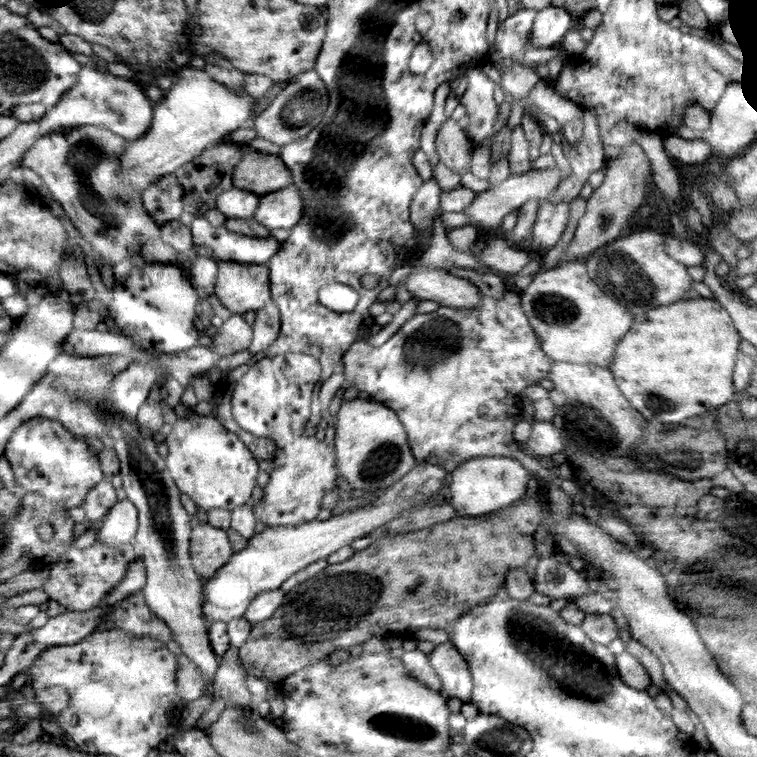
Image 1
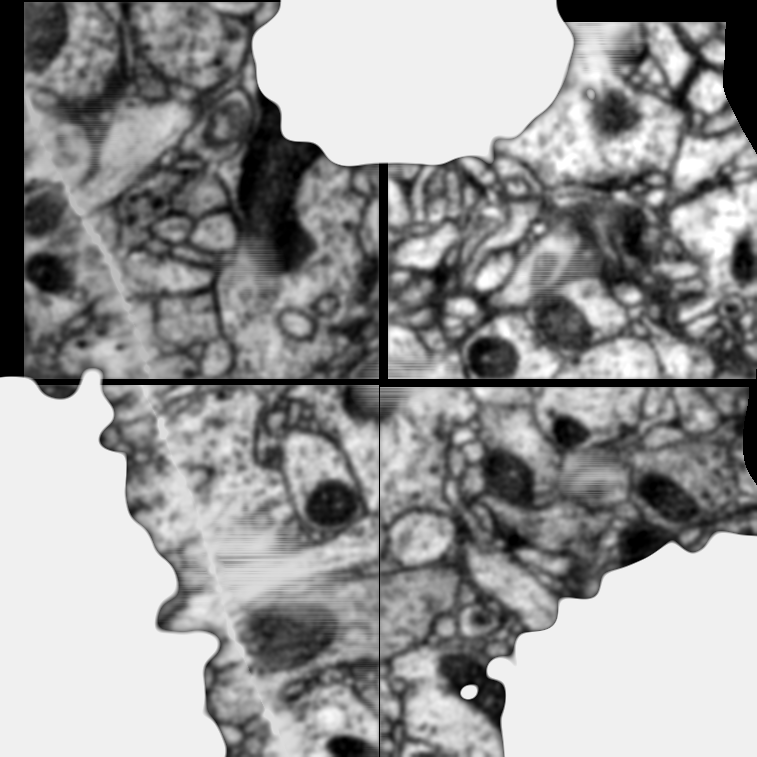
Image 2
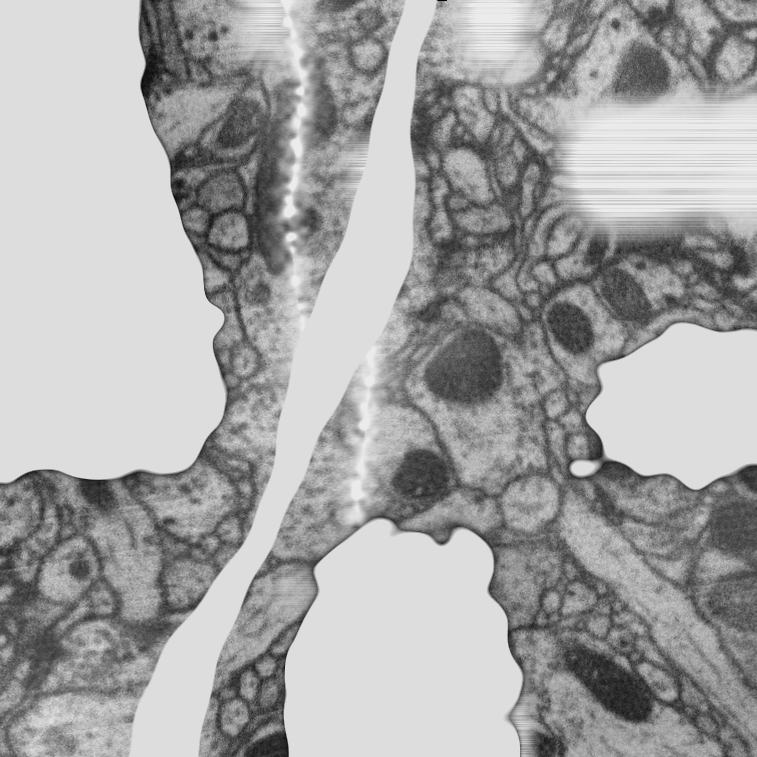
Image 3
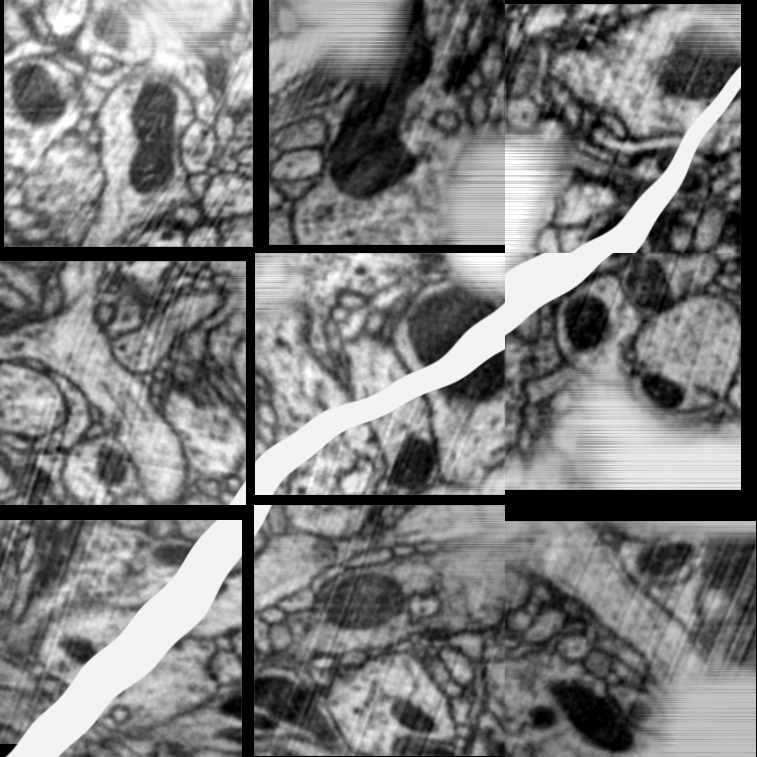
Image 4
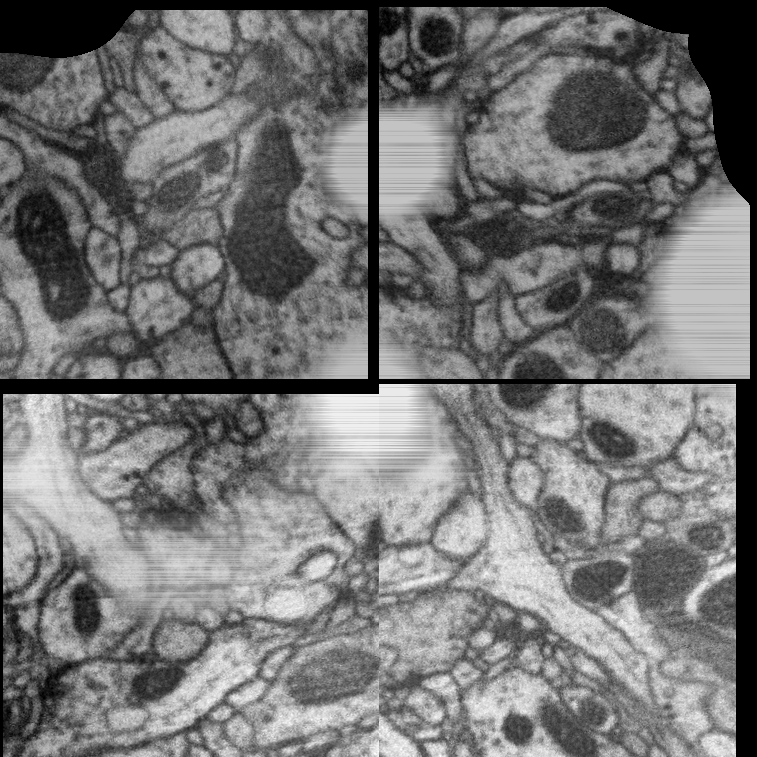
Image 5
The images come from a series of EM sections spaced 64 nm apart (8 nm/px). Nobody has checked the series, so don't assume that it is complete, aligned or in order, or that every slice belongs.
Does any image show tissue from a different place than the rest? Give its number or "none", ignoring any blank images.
none

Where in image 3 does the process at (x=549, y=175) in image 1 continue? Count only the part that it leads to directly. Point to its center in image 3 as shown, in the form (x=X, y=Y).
(x=498, y=218)

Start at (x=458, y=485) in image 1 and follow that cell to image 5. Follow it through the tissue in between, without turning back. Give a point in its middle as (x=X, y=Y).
(x=461, y=534)

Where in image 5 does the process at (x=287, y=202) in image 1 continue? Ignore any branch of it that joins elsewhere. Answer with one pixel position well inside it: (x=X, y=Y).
(x=193, y=268)

